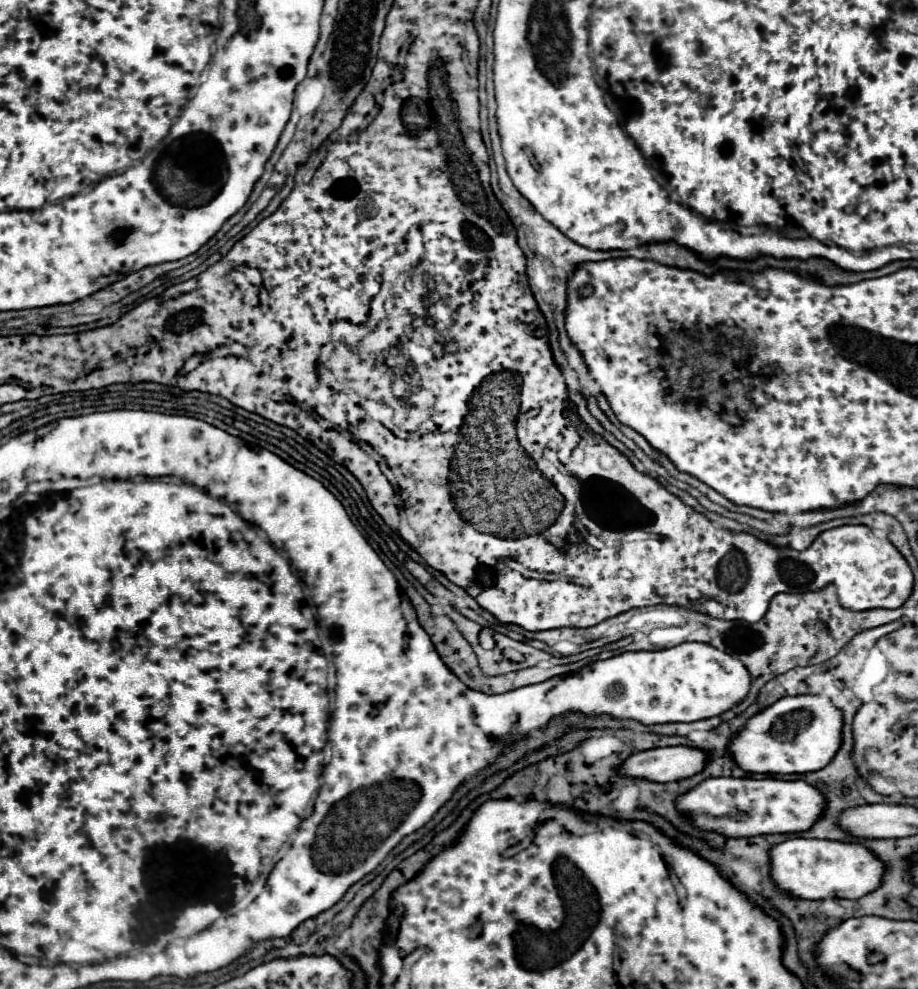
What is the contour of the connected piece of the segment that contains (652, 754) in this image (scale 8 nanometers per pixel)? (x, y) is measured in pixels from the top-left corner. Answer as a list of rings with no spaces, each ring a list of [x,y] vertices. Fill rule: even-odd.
[[[667,746],[631,754],[619,772],[623,776],[647,778],[653,782],[675,782],[699,774],[705,762],[709,762],[705,750],[693,750],[693,746]]]

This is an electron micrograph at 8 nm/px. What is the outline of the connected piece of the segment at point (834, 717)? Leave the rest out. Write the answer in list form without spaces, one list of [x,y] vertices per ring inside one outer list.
[[[821,694],[785,696],[755,714],[731,740],[733,760],[755,774],[803,774],[825,768],[841,748],[843,712]]]

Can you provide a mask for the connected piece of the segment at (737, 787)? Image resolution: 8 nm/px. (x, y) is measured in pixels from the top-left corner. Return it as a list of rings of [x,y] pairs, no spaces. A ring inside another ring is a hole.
[[[709,778],[691,792],[679,796],[677,808],[691,816],[695,826],[721,832],[725,836],[799,834],[811,830],[817,818],[825,814],[825,796],[821,790],[803,780]]]

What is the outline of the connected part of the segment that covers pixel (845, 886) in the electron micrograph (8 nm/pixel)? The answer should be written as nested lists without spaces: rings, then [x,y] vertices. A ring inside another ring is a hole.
[[[793,838],[771,848],[771,866],[771,876],[781,890],[795,898],[807,900],[863,898],[881,886],[883,874],[887,870],[887,864],[863,844],[809,838]]]

